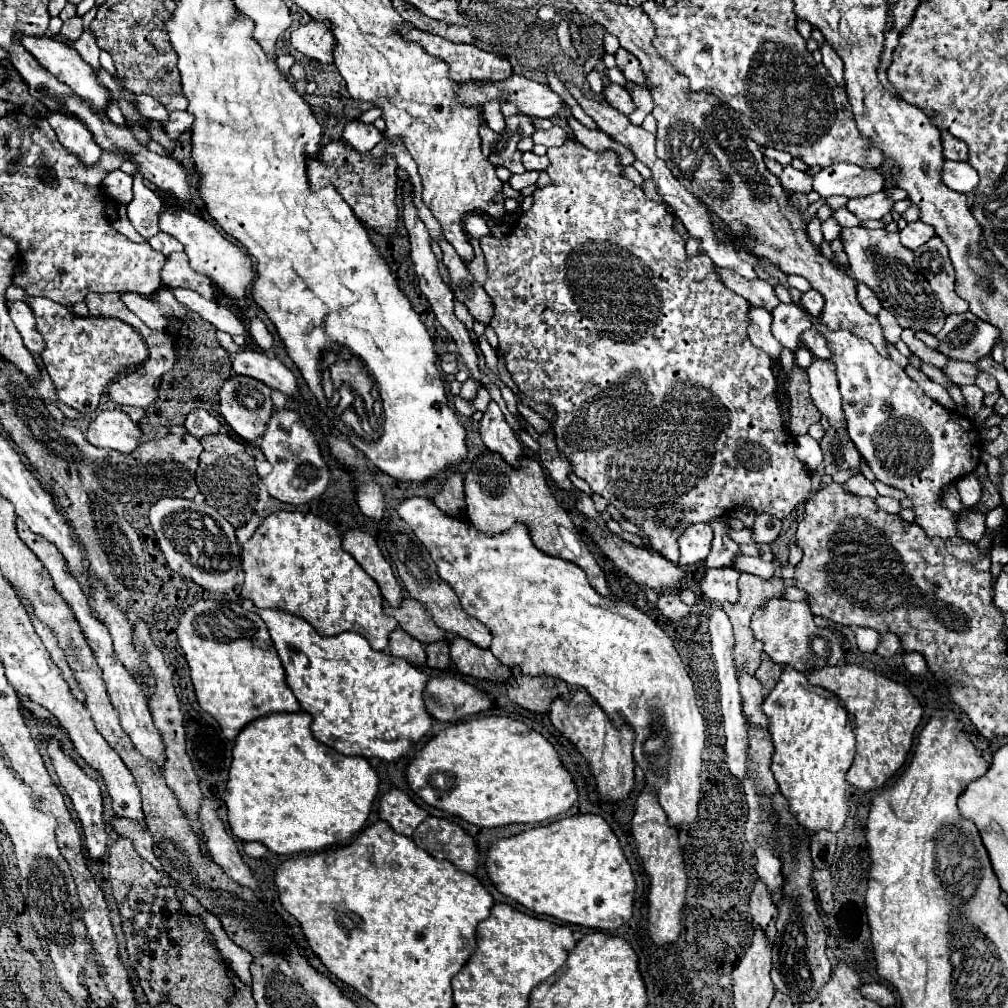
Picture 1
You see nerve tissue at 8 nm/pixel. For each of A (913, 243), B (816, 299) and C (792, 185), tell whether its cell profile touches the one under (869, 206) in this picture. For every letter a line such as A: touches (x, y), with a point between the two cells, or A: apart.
A: apart
B: apart
C: apart

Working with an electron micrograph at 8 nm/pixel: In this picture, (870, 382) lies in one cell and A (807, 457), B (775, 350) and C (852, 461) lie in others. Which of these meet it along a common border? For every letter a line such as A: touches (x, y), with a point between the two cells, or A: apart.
A: apart
B: apart
C: touches (854, 445)

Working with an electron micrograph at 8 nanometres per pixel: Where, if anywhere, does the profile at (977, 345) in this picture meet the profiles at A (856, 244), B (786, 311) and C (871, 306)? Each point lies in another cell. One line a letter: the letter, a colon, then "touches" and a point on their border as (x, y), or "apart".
A: touches (943, 325)
B: apart
C: apart

